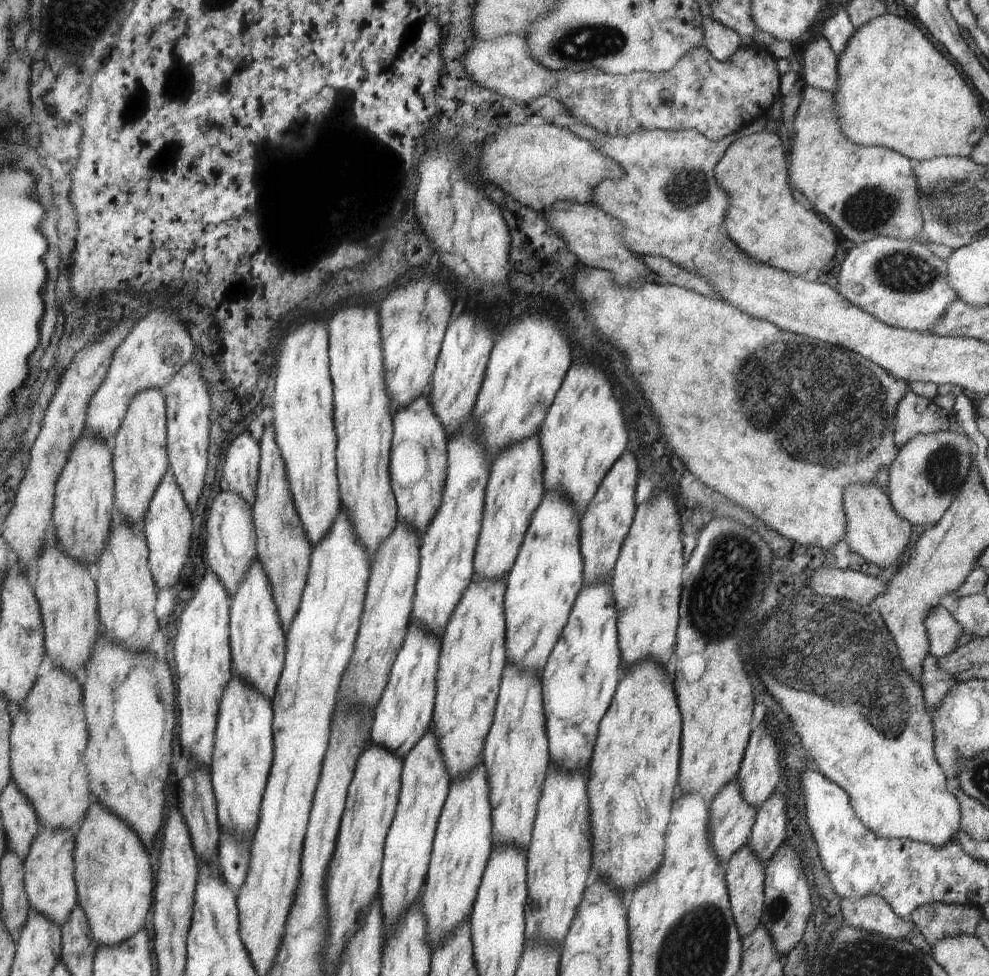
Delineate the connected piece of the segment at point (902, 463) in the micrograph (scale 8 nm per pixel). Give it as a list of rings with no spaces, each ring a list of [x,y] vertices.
[[[950,429],[906,440],[888,464],[886,495],[891,508],[909,524],[935,525],[964,483],[973,454],[973,442]]]

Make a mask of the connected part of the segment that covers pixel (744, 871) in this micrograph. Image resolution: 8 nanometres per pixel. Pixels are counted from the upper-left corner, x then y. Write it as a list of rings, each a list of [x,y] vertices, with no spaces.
[[[745,844],[723,864],[727,869],[727,886],[731,886],[730,910],[735,910],[739,934],[749,936],[760,924],[764,901],[762,893],[764,867]]]

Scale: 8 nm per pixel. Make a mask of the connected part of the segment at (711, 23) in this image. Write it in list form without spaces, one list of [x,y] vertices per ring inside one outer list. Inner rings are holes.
[[[708,15],[703,16],[702,34],[701,45],[719,61],[731,57],[738,50],[740,35]]]

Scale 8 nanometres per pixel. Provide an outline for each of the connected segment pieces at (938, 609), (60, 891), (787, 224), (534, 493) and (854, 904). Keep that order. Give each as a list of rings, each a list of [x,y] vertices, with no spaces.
[[[941,605],[931,607],[924,616],[924,629],[929,641],[928,653],[936,659],[947,656],[955,648],[955,641],[962,635],[961,627],[950,617]]]
[[[43,829],[33,841],[29,856],[24,860],[26,891],[32,910],[45,915],[61,928],[67,924],[78,905],[78,886],[75,878],[76,834],[63,829]]]
[[[762,130],[730,142],[714,166],[718,186],[730,196],[731,218],[725,218],[727,222],[723,222],[722,230],[755,261],[767,263],[788,274],[814,275],[834,255],[837,246],[835,234],[819,215],[807,212],[791,198],[786,164],[787,156],[779,137],[771,131]]]
[[[541,434],[514,443],[493,463],[486,488],[486,506],[475,553],[475,579],[505,579],[512,571],[522,549],[535,511],[546,494],[545,454]]]
[[[865,895],[855,900],[840,897],[838,904],[843,924],[883,938],[907,941],[922,953],[930,954],[930,944],[915,924],[897,916],[880,896]]]

